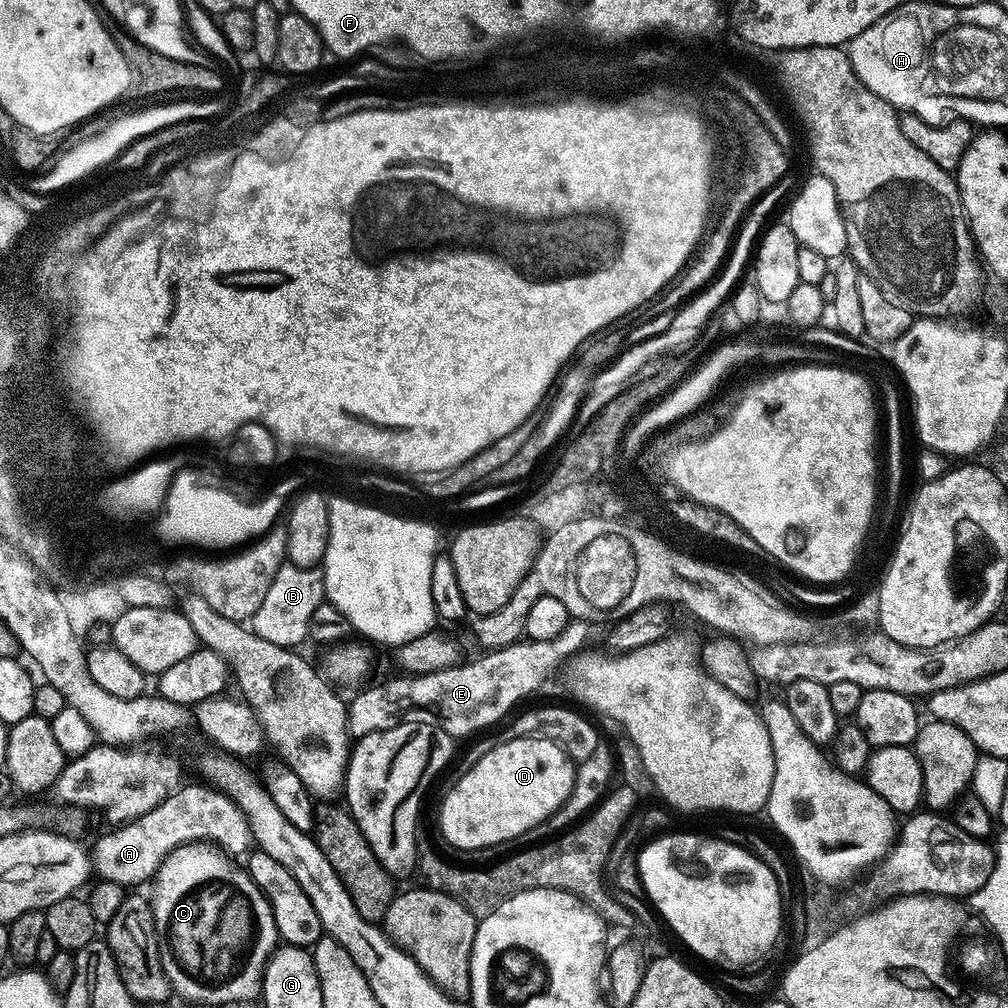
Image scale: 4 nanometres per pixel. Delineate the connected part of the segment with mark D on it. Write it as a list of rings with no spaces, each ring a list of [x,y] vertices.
[[[520,736],[504,738],[501,744],[493,743],[490,754],[478,758],[474,770],[459,777],[457,784],[445,794],[440,804],[440,832],[445,842],[453,844],[456,850],[496,848],[507,840],[517,840],[526,830],[538,826],[560,809],[574,786],[575,777],[576,764],[554,741]]]

